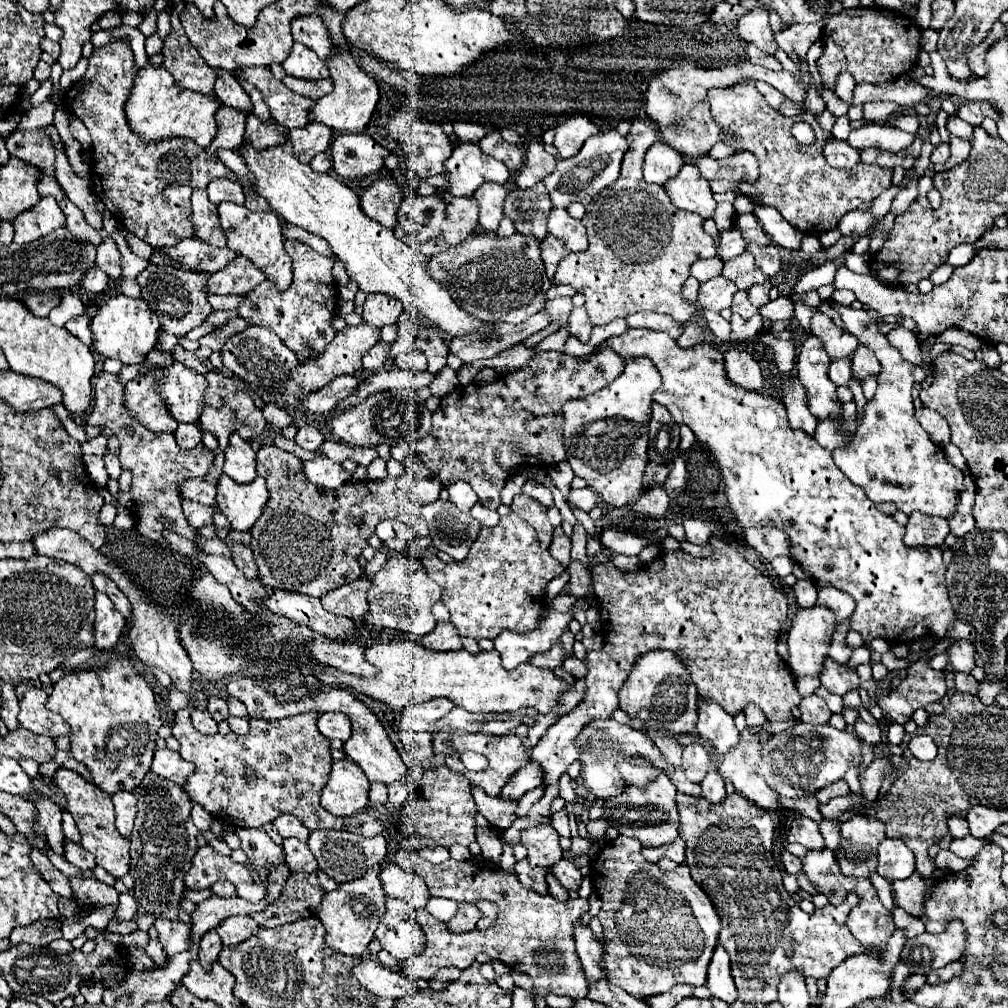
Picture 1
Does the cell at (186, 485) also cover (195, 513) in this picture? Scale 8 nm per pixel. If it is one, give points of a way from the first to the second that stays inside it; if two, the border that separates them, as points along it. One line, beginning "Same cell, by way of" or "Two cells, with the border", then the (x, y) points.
Two cells, with the border (182, 501), (190, 500), (192, 503), (204, 504), (207, 506), (215, 505)

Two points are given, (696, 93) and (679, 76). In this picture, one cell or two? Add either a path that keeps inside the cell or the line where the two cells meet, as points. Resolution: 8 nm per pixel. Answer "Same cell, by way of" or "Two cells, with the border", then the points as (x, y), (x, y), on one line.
Same cell, by way of (690, 85)

